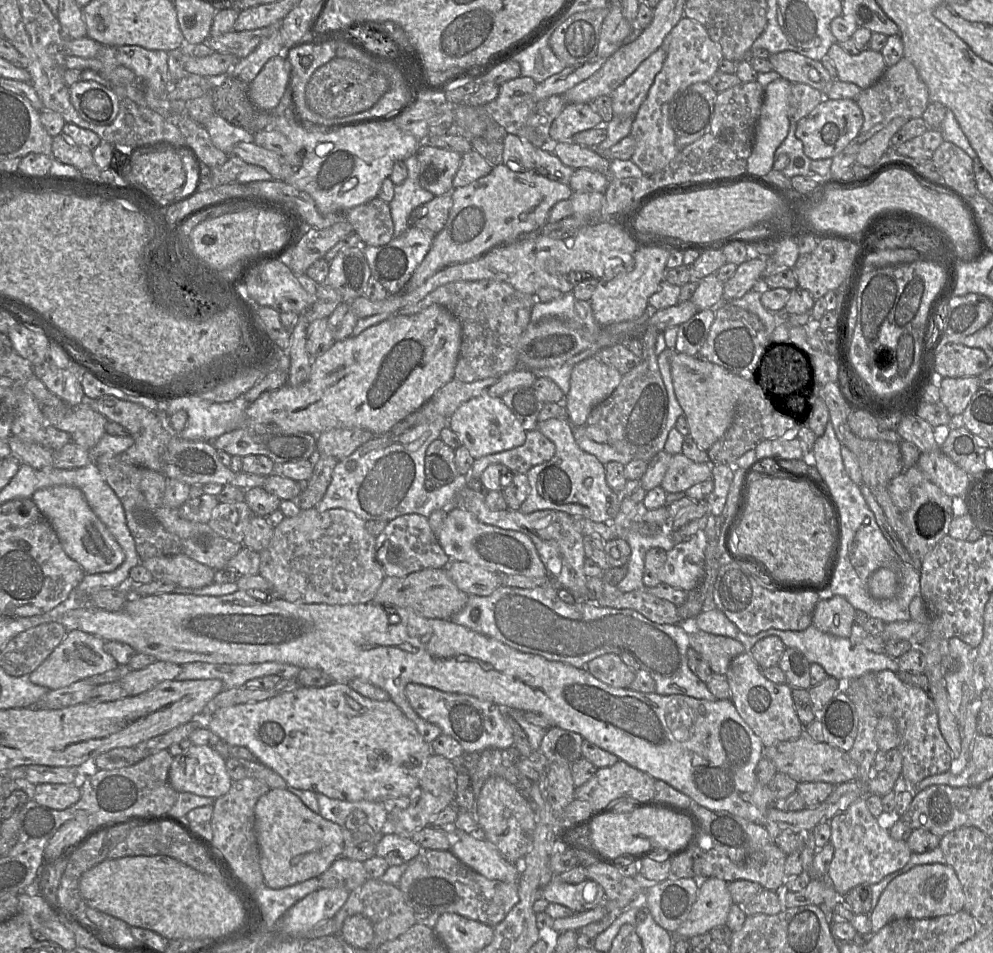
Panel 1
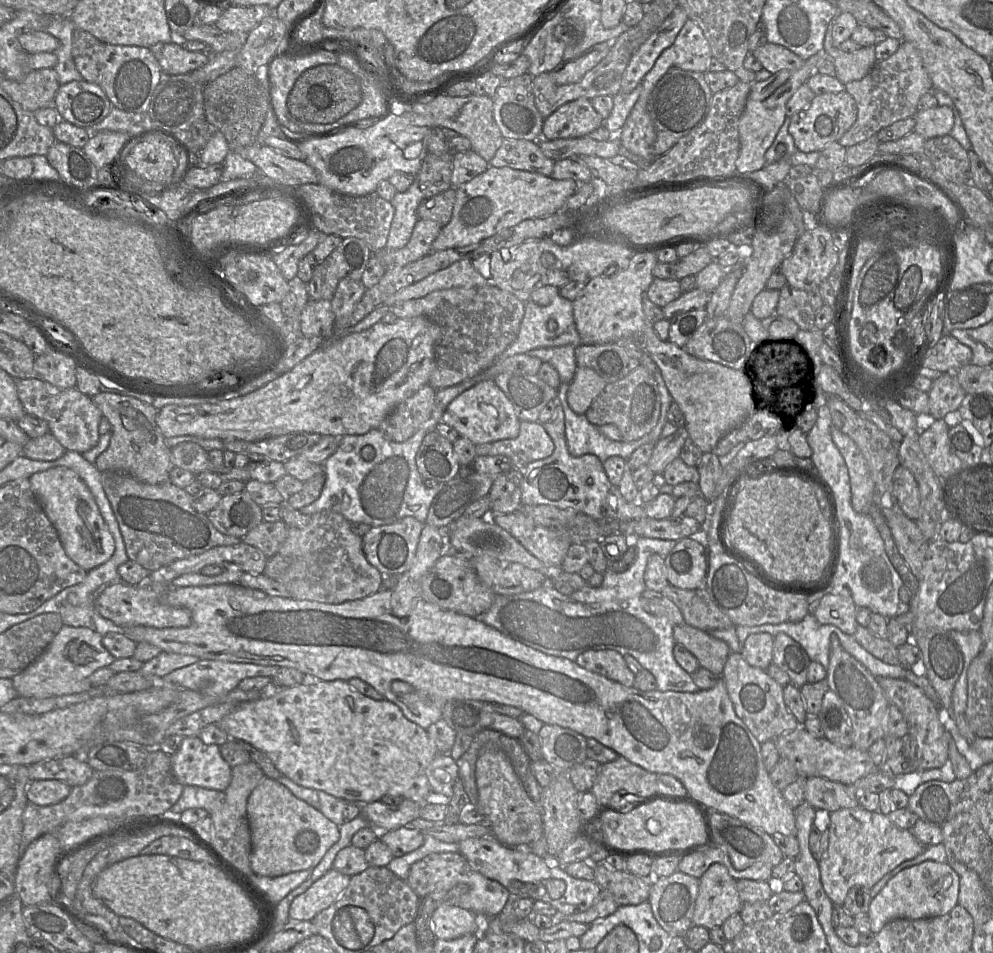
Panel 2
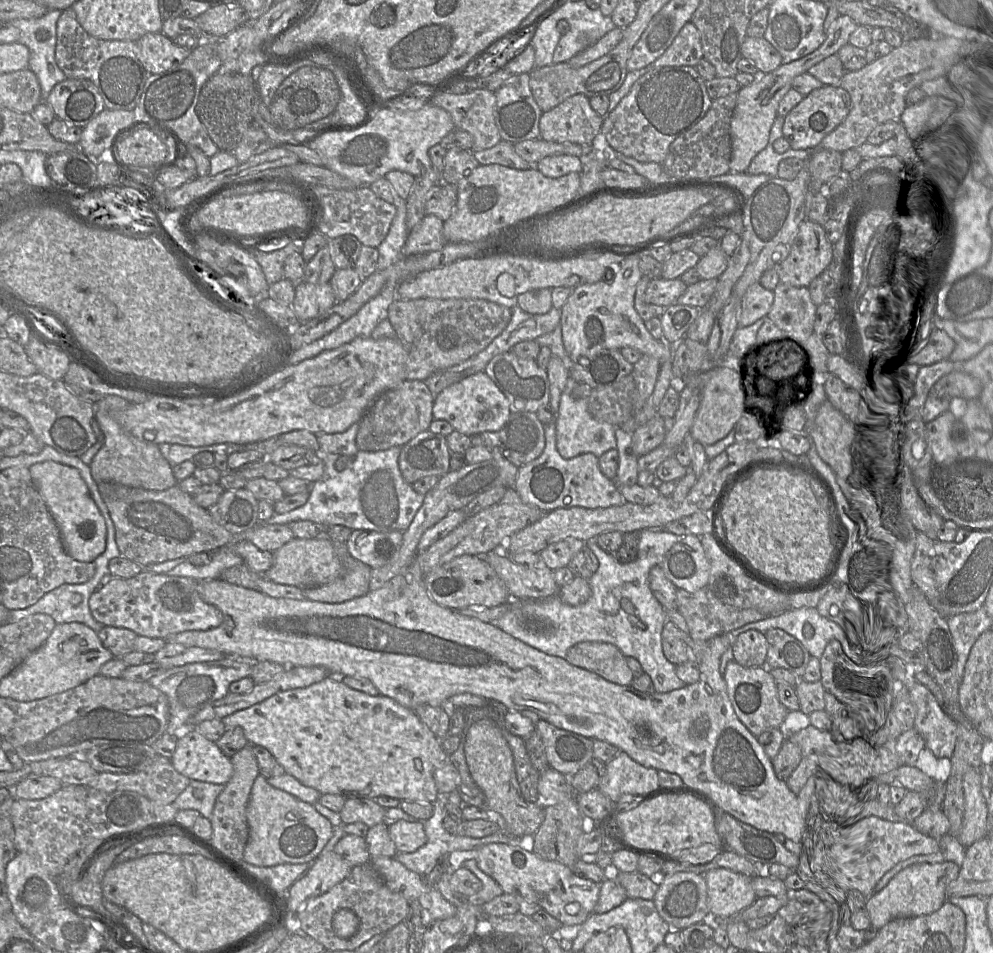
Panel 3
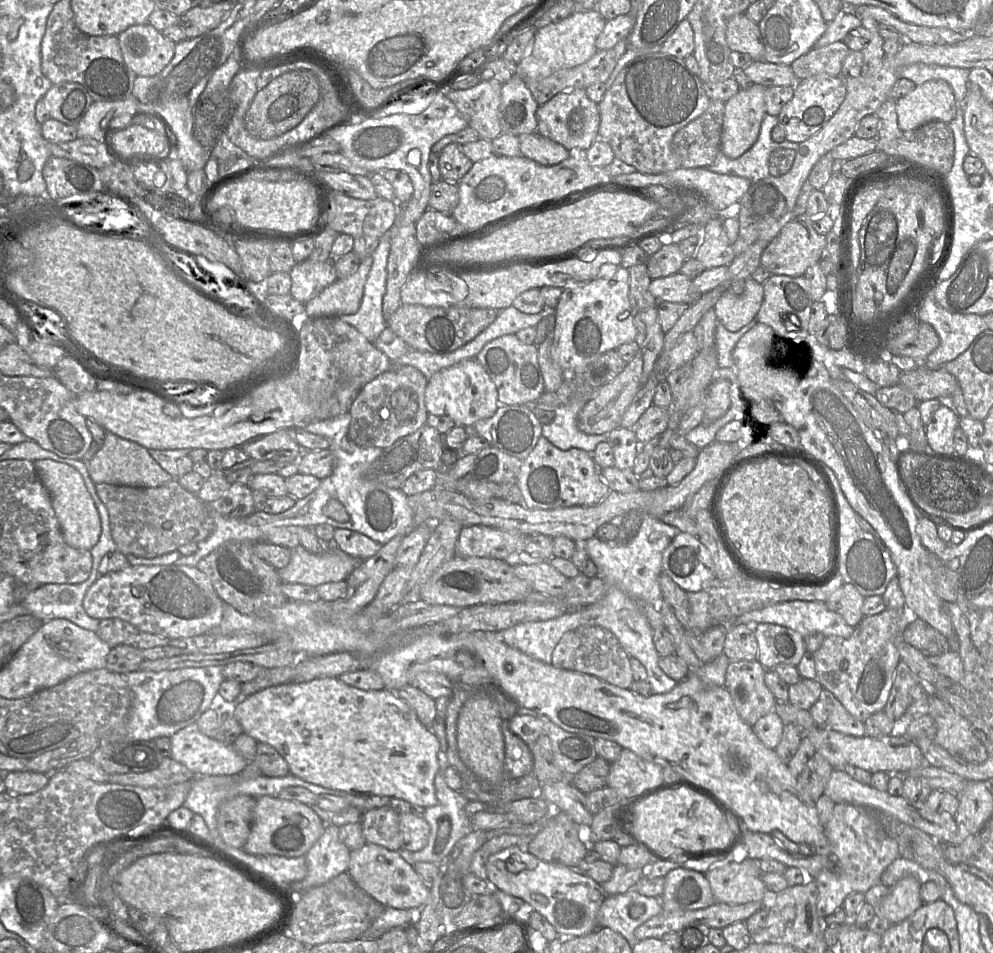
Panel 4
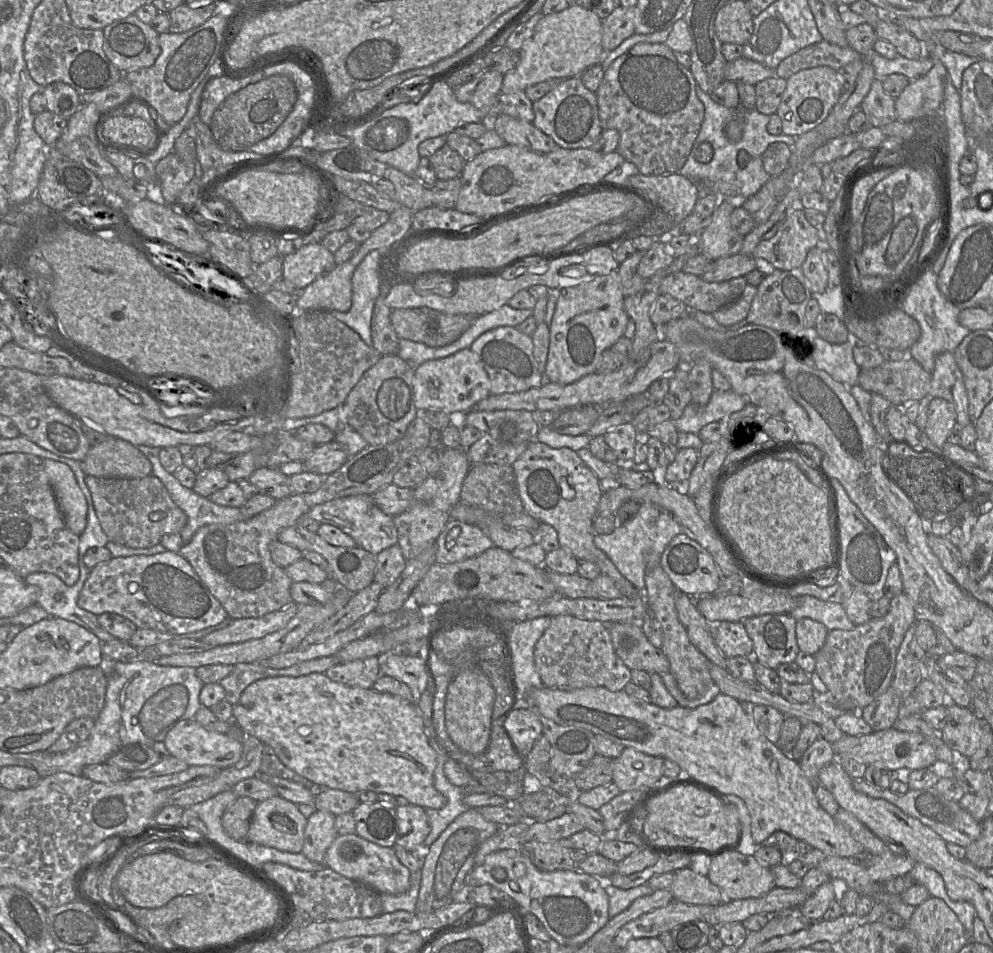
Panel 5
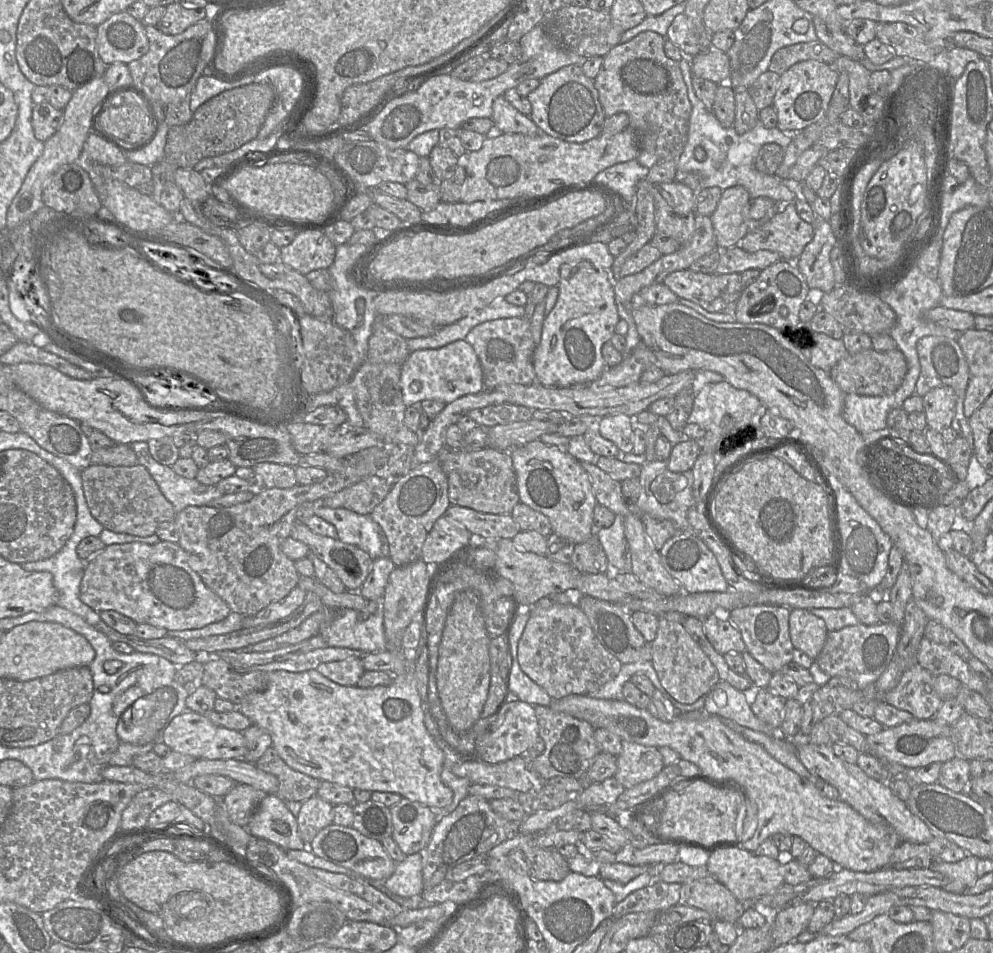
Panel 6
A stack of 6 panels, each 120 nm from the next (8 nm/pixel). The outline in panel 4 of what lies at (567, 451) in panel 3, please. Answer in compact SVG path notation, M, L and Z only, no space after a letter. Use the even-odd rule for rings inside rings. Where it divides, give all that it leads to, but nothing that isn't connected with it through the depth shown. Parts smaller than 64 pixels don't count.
M575 395L567 403L555 408L555 418L550 424L542 426L542 436L560 450L566 451L571 448L577 448L592 455L598 443L607 441L607 435L586 434L578 428L578 414L587 402L588 400L585 400L582 395Z

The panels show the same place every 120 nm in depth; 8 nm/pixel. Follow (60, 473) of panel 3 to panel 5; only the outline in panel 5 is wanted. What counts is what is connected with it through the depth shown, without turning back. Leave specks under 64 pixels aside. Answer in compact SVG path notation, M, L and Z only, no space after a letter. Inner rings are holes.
M44 459L54 494L69 530L80 536L87 525L87 502L71 468L63 463Z

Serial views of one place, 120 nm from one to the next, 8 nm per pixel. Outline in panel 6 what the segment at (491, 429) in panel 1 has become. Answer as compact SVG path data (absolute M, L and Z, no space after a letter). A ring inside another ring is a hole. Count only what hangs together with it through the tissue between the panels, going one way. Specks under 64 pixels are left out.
M457 340L443 347L410 352L401 365L401 391L406 407L433 399L450 403L457 398L484 390L483 370L474 348L465 340Z

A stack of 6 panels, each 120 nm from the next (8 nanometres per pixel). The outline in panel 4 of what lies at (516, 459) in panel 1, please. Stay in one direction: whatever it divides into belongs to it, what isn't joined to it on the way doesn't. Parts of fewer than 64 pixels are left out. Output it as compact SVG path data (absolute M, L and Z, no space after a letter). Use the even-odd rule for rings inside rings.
M500 404L492 417L464 429L468 436L483 437L491 446L523 461L542 436L542 426L528 405Z

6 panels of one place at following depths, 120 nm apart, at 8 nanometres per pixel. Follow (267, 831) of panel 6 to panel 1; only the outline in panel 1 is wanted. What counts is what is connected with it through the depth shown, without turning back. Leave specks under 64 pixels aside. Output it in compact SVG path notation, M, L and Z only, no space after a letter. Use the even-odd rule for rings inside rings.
M273 788L255 804L255 834L260 850L260 867L266 886L281 889L318 878L339 857L343 857L343 833L336 823L310 810L298 796L286 789Z

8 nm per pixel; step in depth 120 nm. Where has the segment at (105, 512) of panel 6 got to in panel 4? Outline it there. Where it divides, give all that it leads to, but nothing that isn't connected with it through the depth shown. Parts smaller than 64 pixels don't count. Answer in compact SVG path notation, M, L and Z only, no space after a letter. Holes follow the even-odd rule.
M177 479L158 487L95 484L97 495L107 508L111 536L117 551L140 558L155 558L188 543L206 540L215 524L209 505L186 490Z

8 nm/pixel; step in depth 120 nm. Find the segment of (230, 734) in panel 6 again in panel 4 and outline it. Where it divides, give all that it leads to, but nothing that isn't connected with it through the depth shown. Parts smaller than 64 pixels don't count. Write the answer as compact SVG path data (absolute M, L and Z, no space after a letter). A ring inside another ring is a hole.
M196 723L177 731L170 742L170 758L186 766L195 776L235 775L247 765L232 745L203 734Z

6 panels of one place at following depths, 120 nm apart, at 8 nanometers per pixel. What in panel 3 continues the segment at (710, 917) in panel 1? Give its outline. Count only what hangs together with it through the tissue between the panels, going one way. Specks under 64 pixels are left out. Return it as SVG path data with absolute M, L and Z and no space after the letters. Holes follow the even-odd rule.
M714 868L703 876L707 884L708 910L714 915L720 917L732 916L749 907L757 898L751 886L751 876L727 868Z

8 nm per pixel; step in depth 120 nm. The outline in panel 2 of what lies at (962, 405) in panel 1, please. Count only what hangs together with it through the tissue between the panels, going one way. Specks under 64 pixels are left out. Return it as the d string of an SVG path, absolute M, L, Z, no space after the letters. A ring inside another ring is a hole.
M942 373L928 392L929 413L936 420L944 419L949 412L958 410L966 394L955 373Z

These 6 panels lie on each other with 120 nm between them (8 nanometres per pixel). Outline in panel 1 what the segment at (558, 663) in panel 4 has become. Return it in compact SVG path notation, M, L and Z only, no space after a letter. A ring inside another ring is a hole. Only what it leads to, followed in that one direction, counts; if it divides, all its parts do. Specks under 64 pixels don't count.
M617 654L601 655L586 664L585 669L595 678L616 688L628 688L636 672L628 667Z

